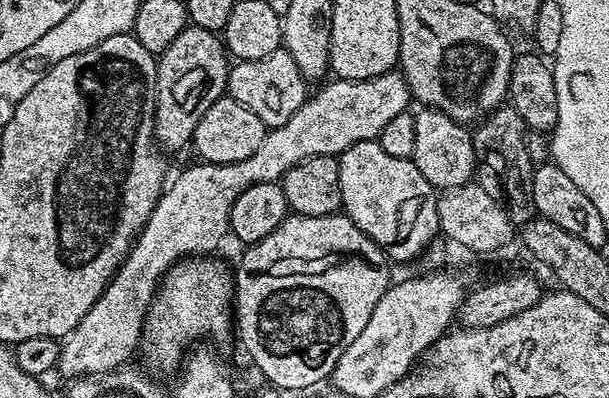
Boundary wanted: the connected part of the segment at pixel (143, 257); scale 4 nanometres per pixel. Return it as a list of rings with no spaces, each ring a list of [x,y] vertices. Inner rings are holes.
[[[389,71],[368,81],[330,81],[321,84],[313,97],[311,94],[304,100],[302,107],[298,107],[282,127],[268,129],[250,159],[225,165],[195,163],[182,170],[173,181],[171,178],[102,296],[82,315],[82,323],[62,338],[60,357],[56,360],[58,373],[67,379],[79,379],[127,366],[132,352],[137,352],[144,316],[164,274],[185,257],[217,252],[215,249],[230,233],[228,220],[232,201],[238,199],[246,187],[279,182],[290,167],[298,167],[298,163],[314,155],[336,157],[358,143],[379,139],[382,127],[402,115],[409,108],[408,101],[413,100],[406,79],[399,71]]]

